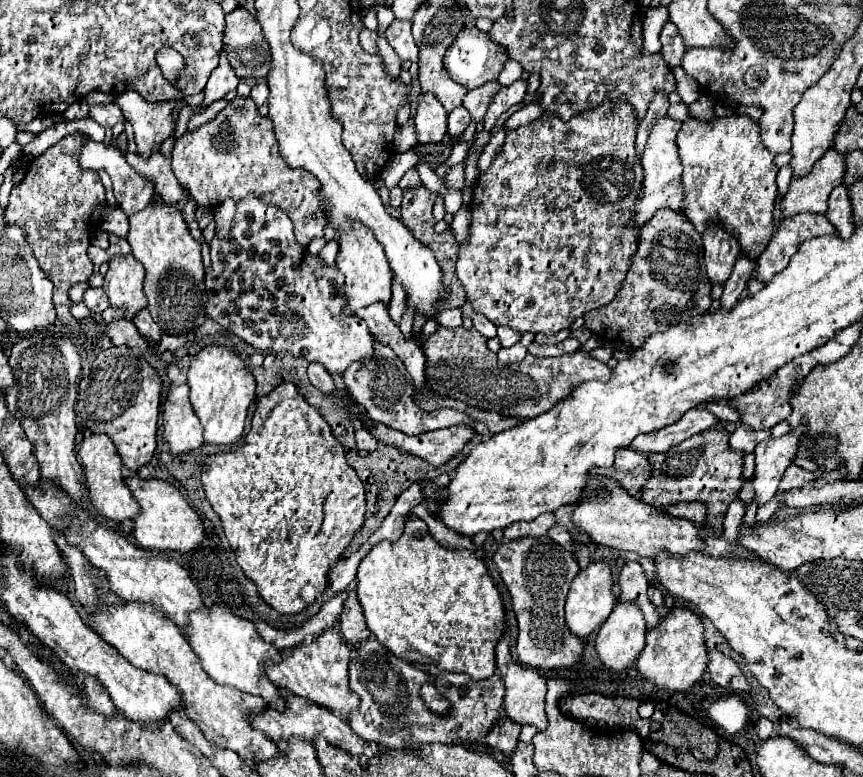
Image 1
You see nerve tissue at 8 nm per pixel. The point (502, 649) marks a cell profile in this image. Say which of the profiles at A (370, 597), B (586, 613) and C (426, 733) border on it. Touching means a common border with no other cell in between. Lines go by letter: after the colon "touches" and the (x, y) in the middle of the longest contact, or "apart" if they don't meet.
A: touches (494, 650)
B: apart
C: touches (504, 690)

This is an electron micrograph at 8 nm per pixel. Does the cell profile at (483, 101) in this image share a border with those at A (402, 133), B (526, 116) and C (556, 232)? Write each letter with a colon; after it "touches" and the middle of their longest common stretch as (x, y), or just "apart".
A: apart
B: apart
C: apart

